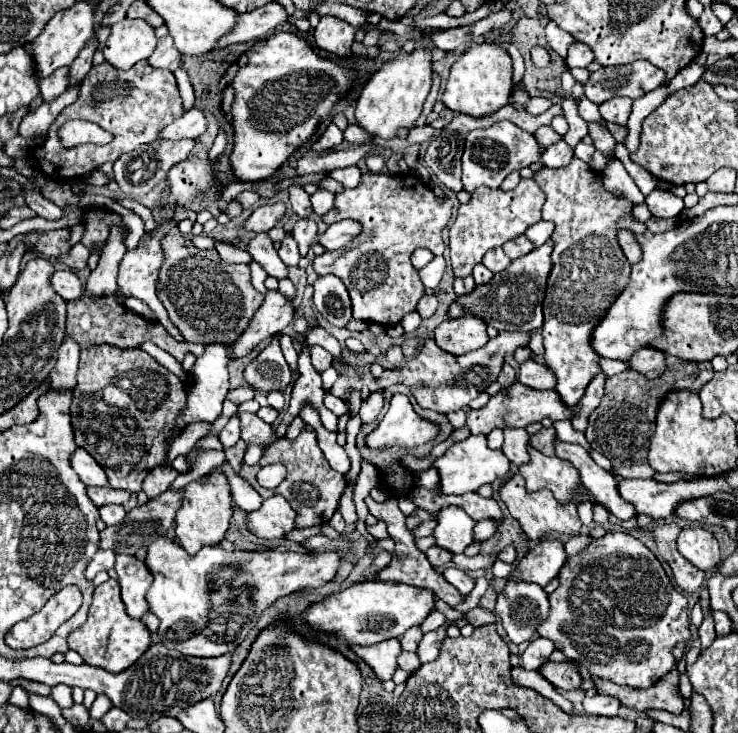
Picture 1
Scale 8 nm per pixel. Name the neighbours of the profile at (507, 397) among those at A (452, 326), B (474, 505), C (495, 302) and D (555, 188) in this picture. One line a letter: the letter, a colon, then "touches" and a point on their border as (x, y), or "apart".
A: apart
B: apart
C: apart
D: touches (561, 399)

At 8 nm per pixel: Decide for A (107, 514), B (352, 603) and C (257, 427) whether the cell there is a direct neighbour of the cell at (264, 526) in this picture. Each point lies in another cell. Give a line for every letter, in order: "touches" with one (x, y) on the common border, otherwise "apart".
A: apart
B: apart
C: apart

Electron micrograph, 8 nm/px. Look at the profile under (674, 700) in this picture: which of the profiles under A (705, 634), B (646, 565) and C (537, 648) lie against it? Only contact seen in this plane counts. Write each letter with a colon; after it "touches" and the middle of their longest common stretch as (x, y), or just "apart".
A: apart
B: touches (631, 686)
C: apart

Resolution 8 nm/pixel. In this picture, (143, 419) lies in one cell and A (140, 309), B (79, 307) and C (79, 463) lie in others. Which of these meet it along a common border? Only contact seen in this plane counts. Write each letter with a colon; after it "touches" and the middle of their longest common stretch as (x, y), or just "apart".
A: apart
B: touches (111, 345)
C: touches (96, 462)

